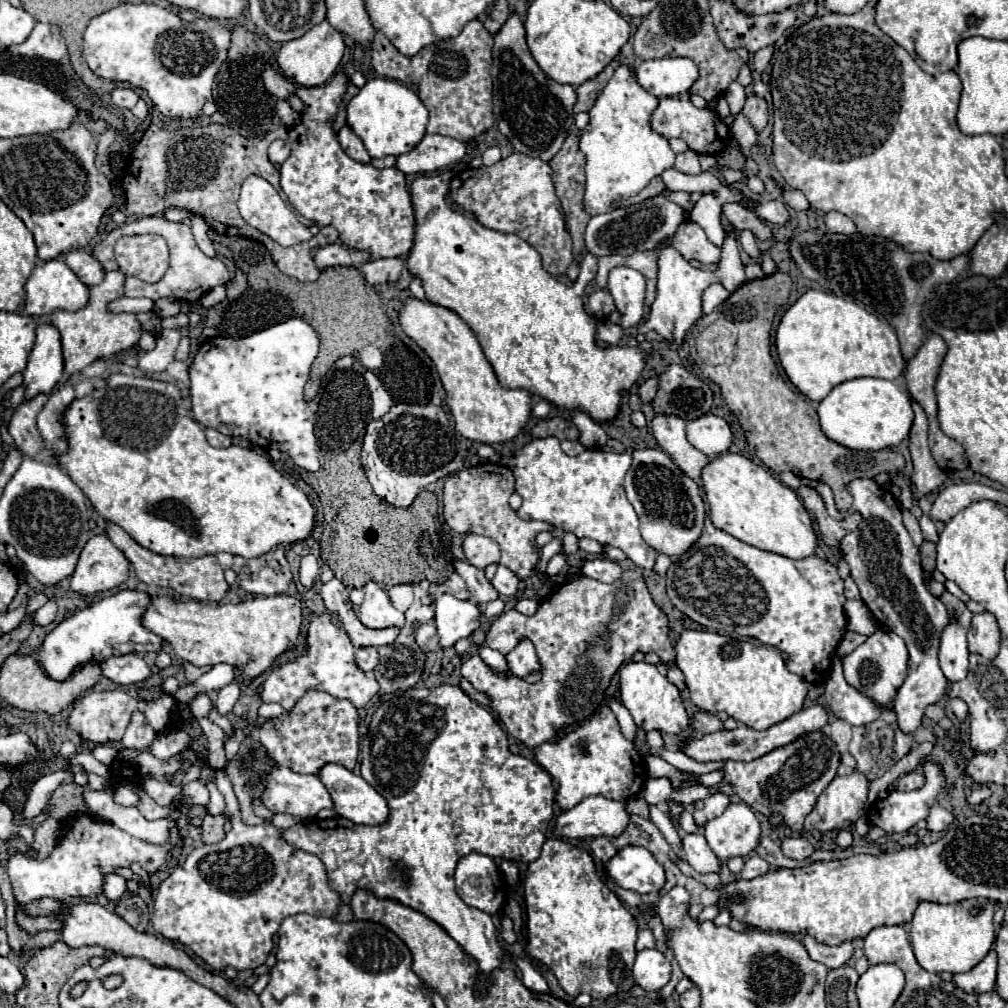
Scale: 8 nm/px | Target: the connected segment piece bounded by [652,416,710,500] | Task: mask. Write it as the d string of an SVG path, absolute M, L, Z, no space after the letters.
M656 416L652 420L652 432L658 440L660 448L672 456L678 468L690 476L698 488L702 500L706 500L704 486L702 486L702 470L708 466L708 456L698 452L686 438L686 424L676 416Z

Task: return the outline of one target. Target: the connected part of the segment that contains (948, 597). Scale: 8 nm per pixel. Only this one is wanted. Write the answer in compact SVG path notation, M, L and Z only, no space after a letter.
M944 592L940 596L948 610L948 626L940 634L940 650L938 650L938 662L948 678L948 682L964 680L968 674L968 648L966 648L966 632L970 628L972 612L966 608L966 604L958 598L954 598L950 592Z

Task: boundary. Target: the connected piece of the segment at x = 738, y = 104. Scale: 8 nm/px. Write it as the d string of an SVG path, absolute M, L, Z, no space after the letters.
M732 82L728 92L726 92L726 98L728 98L728 104L730 104L730 112L732 116L738 114L744 106L744 100L746 100L746 92L744 92L744 86L738 84L738 82Z

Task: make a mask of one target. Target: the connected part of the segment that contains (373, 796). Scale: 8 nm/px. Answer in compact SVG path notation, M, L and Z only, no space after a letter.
M326 764L318 776L324 782L324 786L328 788L328 792L334 800L334 808L342 818L346 818L354 824L364 824L364 826L380 826L380 824L388 822L390 808L388 808L386 800L362 776L356 776L354 772L342 768L338 764Z

